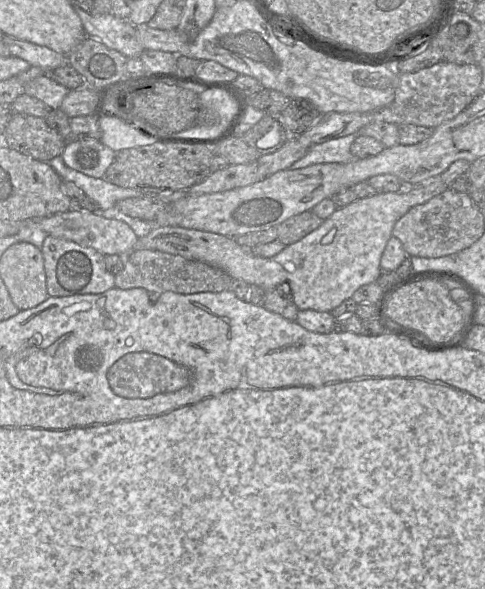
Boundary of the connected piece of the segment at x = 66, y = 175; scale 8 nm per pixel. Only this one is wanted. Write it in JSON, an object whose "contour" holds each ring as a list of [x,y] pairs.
{"contour":[[[61,155],[53,158],[48,163],[63,181],[73,182],[89,198],[94,200],[98,204],[101,213],[114,213],[114,207],[120,200],[145,196],[138,189],[120,187],[102,178],[93,178],[78,172],[68,167]]]}

